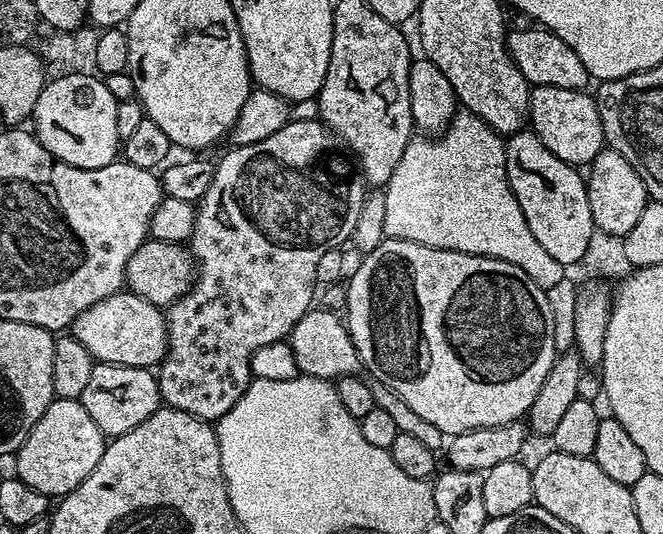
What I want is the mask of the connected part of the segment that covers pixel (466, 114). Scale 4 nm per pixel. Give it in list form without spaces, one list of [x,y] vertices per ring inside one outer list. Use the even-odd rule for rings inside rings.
[[[467,110],[457,111],[445,132],[435,138],[414,138],[402,154],[394,174],[385,185],[386,191],[386,232],[393,239],[410,240],[437,249],[470,253],[474,256],[494,257],[510,266],[518,266],[538,287],[549,290],[551,286],[566,277],[565,265],[554,262],[546,250],[530,234],[526,218],[522,218],[521,206],[510,190],[504,165],[504,140],[482,118]]]

